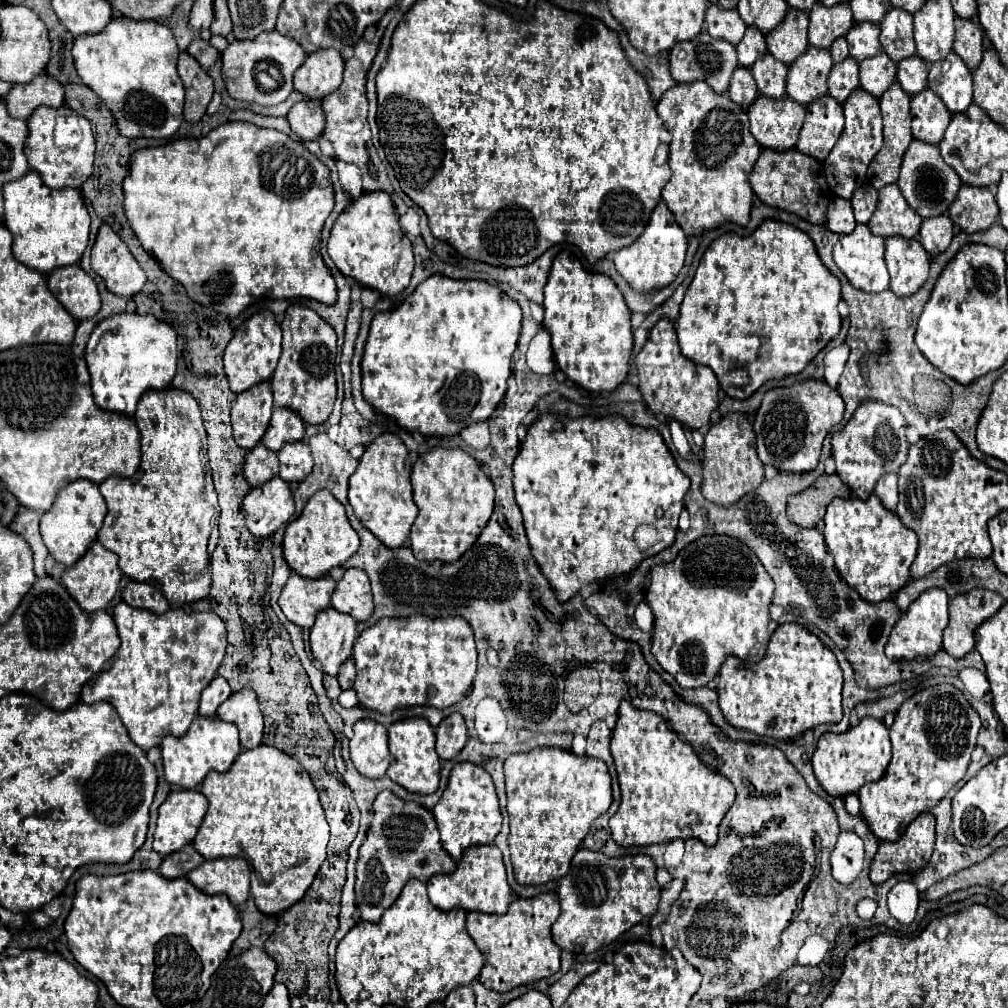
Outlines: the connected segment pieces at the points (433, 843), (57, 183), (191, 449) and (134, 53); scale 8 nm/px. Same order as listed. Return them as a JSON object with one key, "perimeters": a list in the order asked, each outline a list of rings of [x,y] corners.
{"perimeters":[[[[383,790],[375,802],[373,802],[373,820],[367,830],[367,838],[359,848],[359,860],[357,860],[357,882],[355,882],[355,896],[357,906],[361,910],[361,918],[367,922],[377,922],[381,914],[397,900],[407,880],[415,878],[421,882],[427,882],[435,874],[451,874],[455,872],[457,862],[443,850],[439,840],[439,830],[435,826],[433,814],[423,808],[417,802],[405,802],[397,798],[393,792]]],[[[39,106],[29,118],[29,136],[25,140],[25,156],[29,166],[37,170],[49,188],[81,188],[93,172],[95,138],[87,119],[67,106],[51,108]]],[[[177,388],[147,390],[137,404],[135,422],[141,432],[141,464],[131,478],[109,476],[109,480],[99,484],[107,502],[107,516],[97,540],[119,556],[123,574],[139,582],[155,584],[163,590],[169,604],[181,606],[197,602],[207,596],[211,586],[211,570],[205,568],[209,562],[207,540],[219,518],[217,494],[207,460],[207,432],[199,402],[193,394]]],[[[113,18],[95,36],[73,38],[73,60],[79,78],[113,114],[119,134],[127,138],[173,138],[183,122],[185,90],[177,74],[177,42],[159,22]]]]}

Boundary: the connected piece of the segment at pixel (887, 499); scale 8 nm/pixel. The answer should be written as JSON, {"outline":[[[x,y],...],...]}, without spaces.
{"outline":[[[883,474],[875,486],[875,494],[883,502],[887,510],[895,510],[897,506],[897,474]]]}

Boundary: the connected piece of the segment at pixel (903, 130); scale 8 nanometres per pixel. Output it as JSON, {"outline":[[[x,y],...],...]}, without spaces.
{"outline":[[[893,82],[893,84],[883,92],[883,96],[879,98],[879,102],[881,102],[881,114],[883,114],[885,144],[883,144],[883,148],[879,150],[879,154],[875,156],[875,160],[871,160],[869,170],[867,170],[869,182],[871,182],[871,186],[875,186],[877,190],[883,188],[883,186],[887,186],[887,184],[897,182],[897,178],[899,178],[899,166],[901,166],[903,154],[905,154],[905,150],[909,148],[909,144],[911,144],[911,140],[913,140],[913,134],[911,134],[911,112],[909,112],[911,96],[899,86],[899,82]]]}

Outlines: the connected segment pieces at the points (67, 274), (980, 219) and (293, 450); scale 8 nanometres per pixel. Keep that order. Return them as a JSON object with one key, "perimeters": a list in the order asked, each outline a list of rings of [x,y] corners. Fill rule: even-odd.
{"perimeters":[[[[71,264],[67,268],[55,268],[47,276],[47,286],[51,294],[75,316],[75,320],[91,318],[101,308],[101,298],[97,284],[93,278],[77,264]]],[[[961,184],[955,202],[949,206],[949,216],[965,232],[981,232],[997,222],[997,202],[989,188]]],[[[291,442],[285,444],[279,452],[279,476],[285,482],[301,482],[309,476],[311,468],[313,468],[313,458],[309,452],[309,446],[305,442]]]]}

